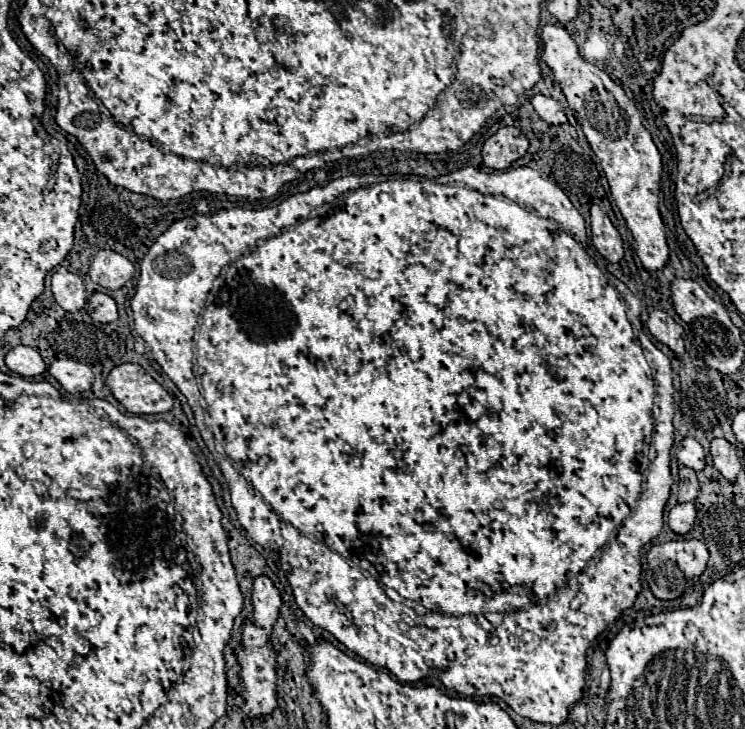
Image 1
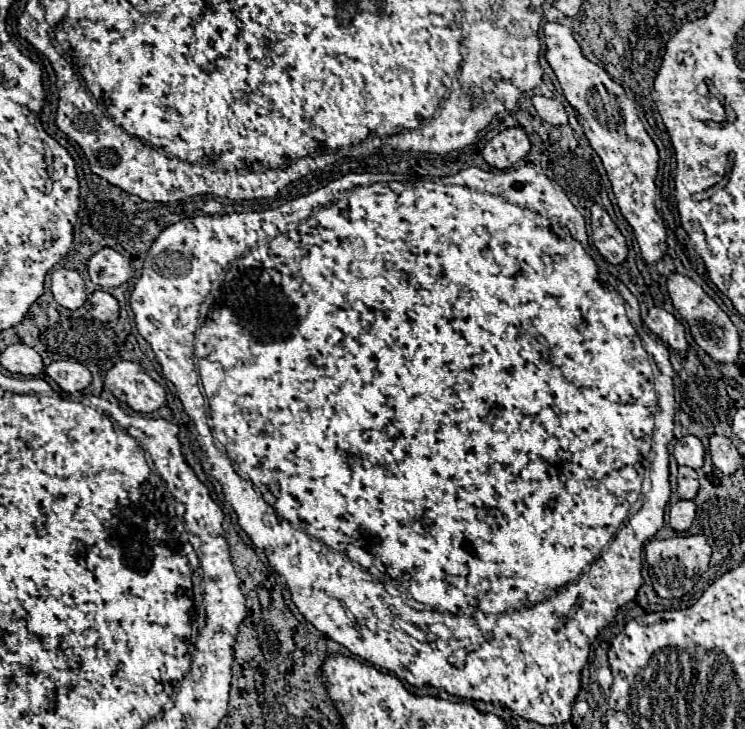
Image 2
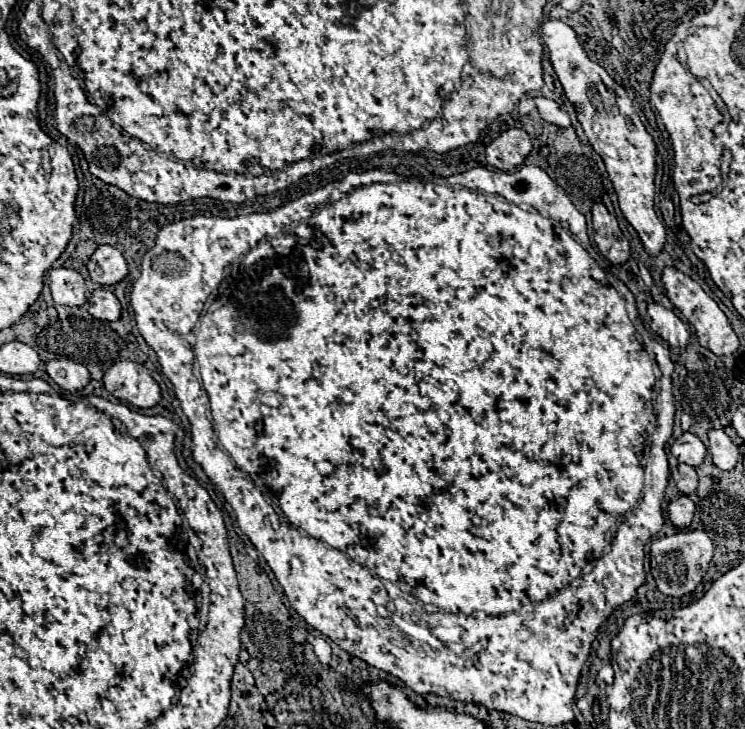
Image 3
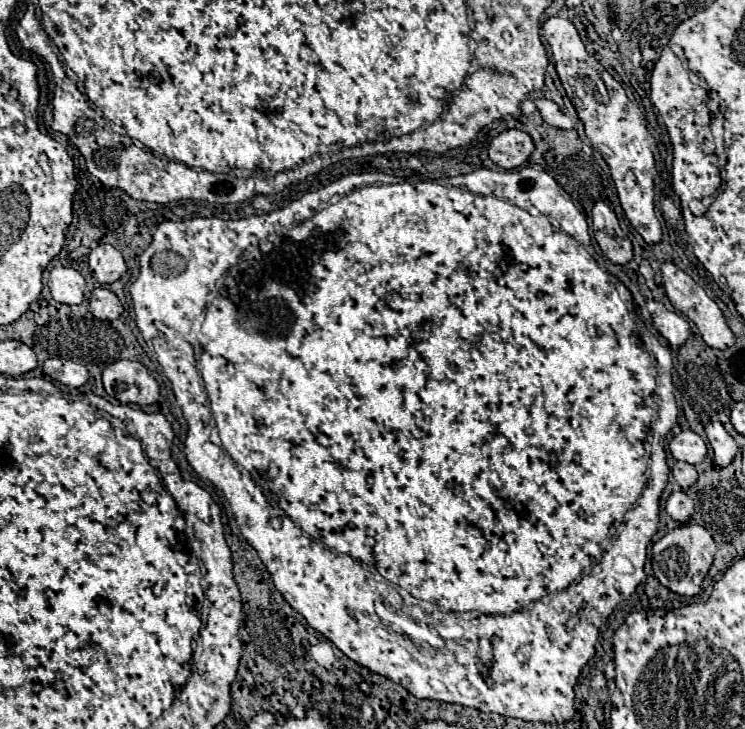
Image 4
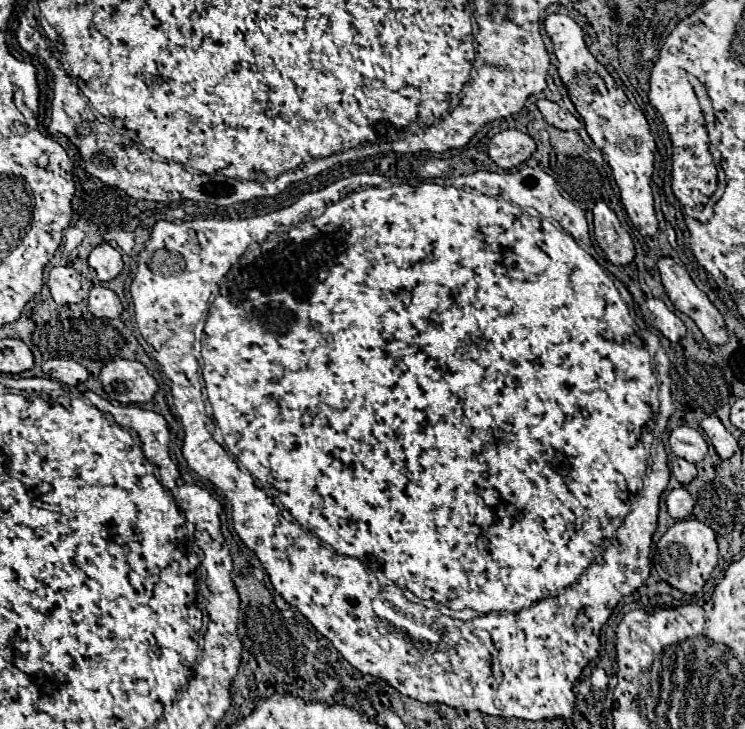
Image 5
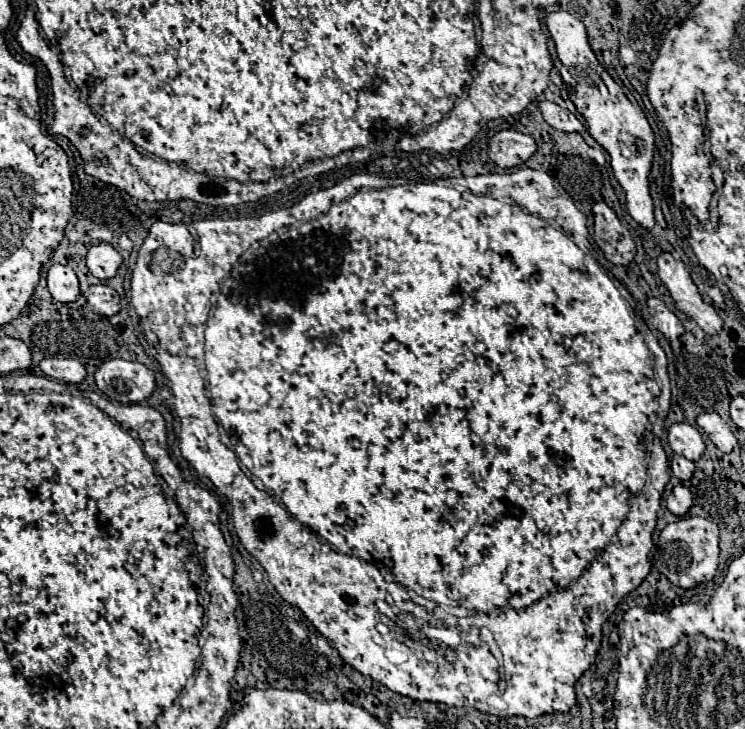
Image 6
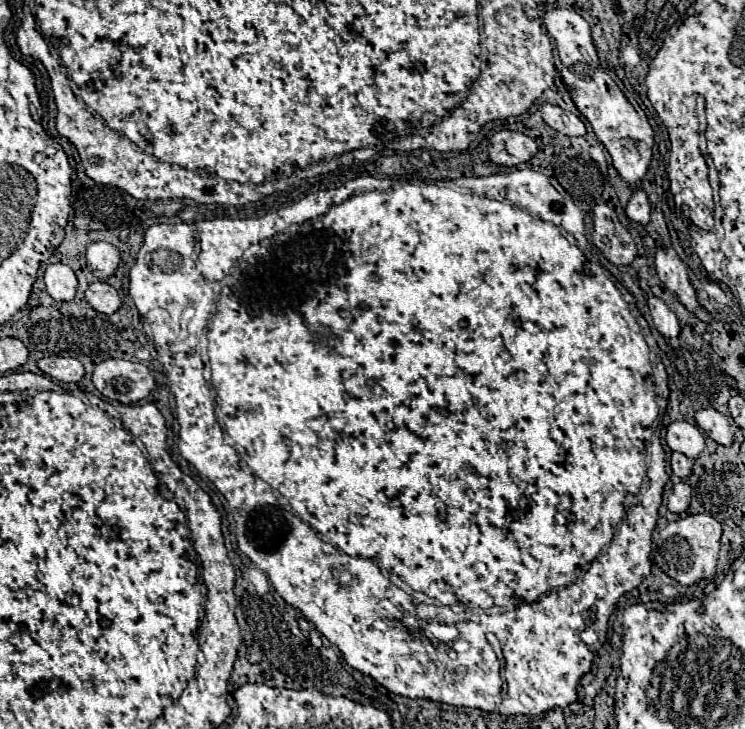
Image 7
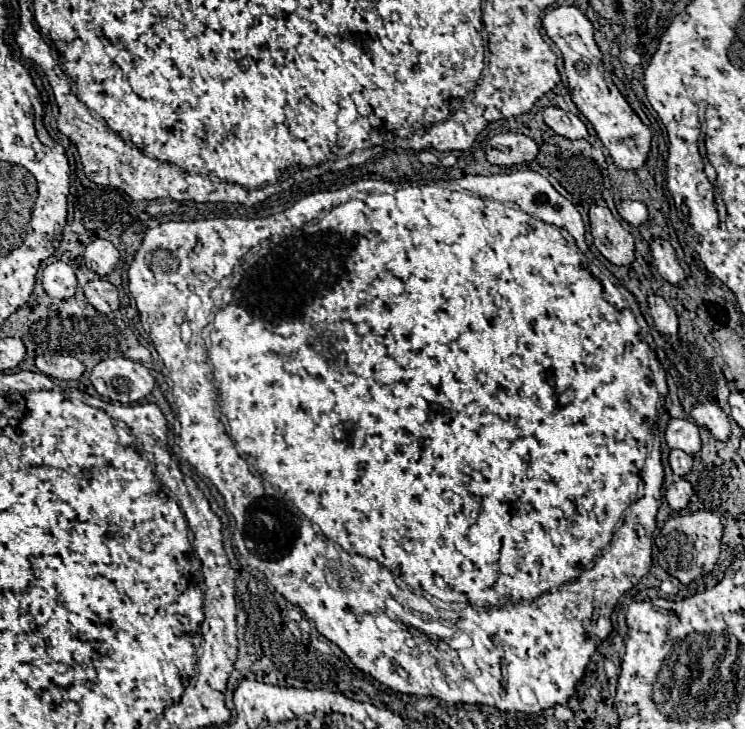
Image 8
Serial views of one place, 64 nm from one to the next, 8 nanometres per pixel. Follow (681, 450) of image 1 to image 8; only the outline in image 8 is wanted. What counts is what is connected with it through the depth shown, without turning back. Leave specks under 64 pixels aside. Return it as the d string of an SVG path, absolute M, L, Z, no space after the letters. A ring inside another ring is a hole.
M672 418L666 426L666 444L670 448L684 450L686 454L696 454L700 450L700 434L698 426L690 420Z

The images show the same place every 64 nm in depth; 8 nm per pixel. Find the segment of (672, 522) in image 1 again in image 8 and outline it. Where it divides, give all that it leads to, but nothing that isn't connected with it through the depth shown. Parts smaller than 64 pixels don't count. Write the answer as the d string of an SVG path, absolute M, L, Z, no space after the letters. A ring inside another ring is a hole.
M684 478L678 480L678 482L674 482L674 484L670 484L670 486L666 488L666 500L668 500L670 508L672 508L672 510L678 510L678 512L688 506L692 494L694 494L694 492L692 492L692 486L690 486L690 482L686 482Z

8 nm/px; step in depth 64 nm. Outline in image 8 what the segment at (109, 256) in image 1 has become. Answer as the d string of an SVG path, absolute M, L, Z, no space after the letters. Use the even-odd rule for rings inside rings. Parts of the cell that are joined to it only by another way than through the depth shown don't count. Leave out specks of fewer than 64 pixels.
M94 240L84 250L84 262L100 276L108 276L118 264L118 250L108 240Z

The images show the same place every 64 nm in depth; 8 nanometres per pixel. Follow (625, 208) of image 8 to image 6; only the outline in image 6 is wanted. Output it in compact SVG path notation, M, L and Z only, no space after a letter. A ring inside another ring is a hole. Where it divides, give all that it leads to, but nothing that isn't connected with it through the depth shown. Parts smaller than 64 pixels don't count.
M556 10L546 16L546 26L556 44L556 54L562 62L562 80L570 86L570 100L584 116L592 138L610 154L610 164L622 188L626 190L626 210L642 226L654 226L654 206L648 192L648 176L654 154L654 132L644 116L626 98L622 88L600 68L586 34L586 26L570 12Z

